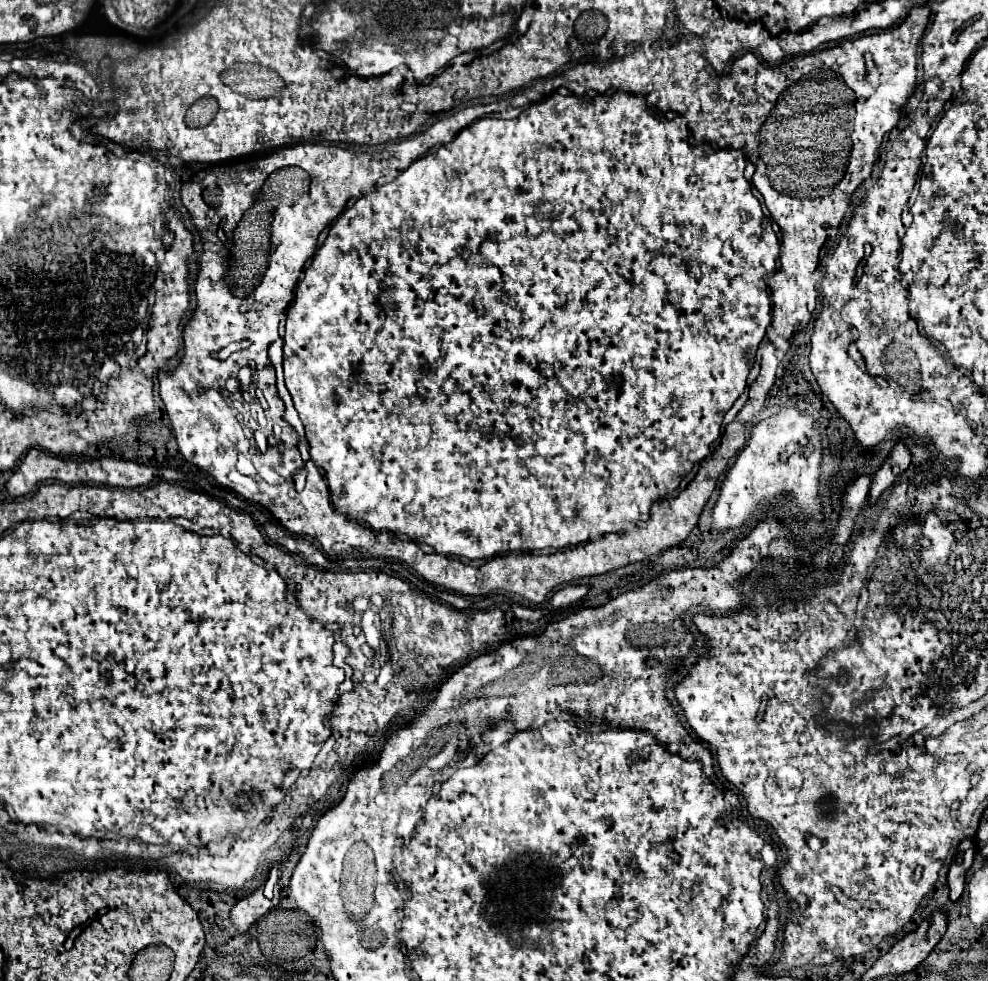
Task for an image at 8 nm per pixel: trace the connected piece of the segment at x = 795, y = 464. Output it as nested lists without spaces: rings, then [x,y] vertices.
[[[785,407],[777,415],[771,415],[769,419],[757,423],[751,431],[747,447],[739,453],[733,469],[725,477],[721,485],[721,495],[717,499],[717,505],[713,509],[713,527],[717,531],[729,529],[729,527],[741,527],[743,517],[749,517],[757,509],[757,499],[773,499],[781,493],[789,493],[795,497],[797,505],[809,511],[817,521],[821,521],[821,503],[819,503],[819,463],[821,463],[821,449],[815,445],[819,443],[819,433],[815,429],[813,417],[807,413],[799,413],[795,407]]]

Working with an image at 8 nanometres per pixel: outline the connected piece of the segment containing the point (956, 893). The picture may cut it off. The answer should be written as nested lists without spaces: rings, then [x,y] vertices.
[[[949,869],[949,875],[947,875],[947,881],[949,881],[949,889],[951,889],[951,901],[957,901],[965,889],[965,871],[961,869]]]

